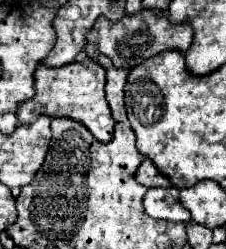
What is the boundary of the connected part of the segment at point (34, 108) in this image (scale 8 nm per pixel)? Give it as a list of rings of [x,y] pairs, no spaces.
[[[85,58],[61,68],[47,68],[41,64],[35,72],[35,90],[35,100],[31,98],[19,106],[19,124],[31,124],[43,114],[51,118],[69,118],[83,124],[99,142],[111,142],[115,122],[105,100],[105,70],[95,60]]]

